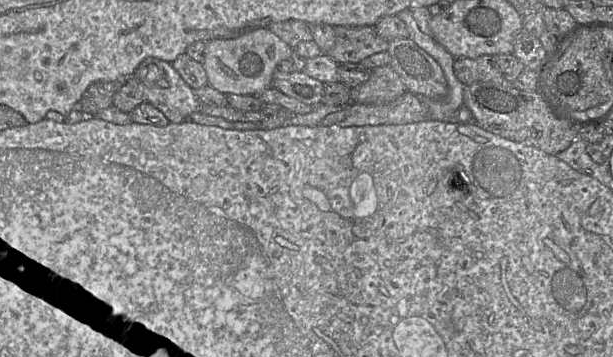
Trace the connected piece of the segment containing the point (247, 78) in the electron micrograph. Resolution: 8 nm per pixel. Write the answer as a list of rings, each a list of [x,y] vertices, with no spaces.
[[[255,28],[240,36],[216,38],[205,43],[203,66],[208,84],[224,94],[258,95],[271,87],[277,65],[291,57],[294,48],[268,28]]]

